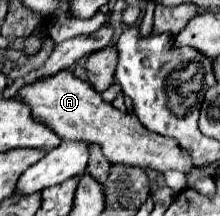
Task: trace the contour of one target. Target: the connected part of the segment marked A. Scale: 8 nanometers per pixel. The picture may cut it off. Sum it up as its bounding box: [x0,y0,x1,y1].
[17,70,195,174]

